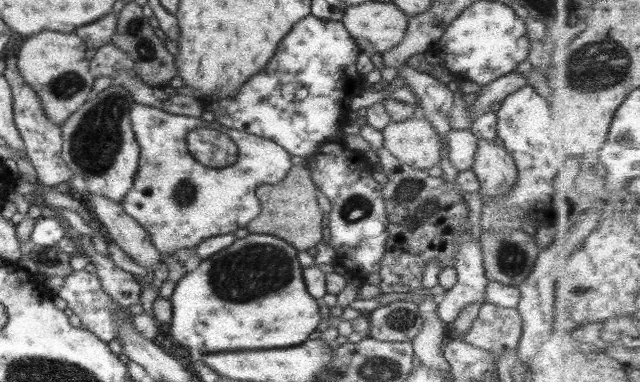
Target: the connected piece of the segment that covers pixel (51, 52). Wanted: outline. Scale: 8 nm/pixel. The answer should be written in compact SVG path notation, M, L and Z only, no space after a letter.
M47 30L27 38L19 46L16 56L19 75L35 92L43 115L53 124L63 123L90 95L94 78L89 71L89 61L85 59L85 49L83 41L75 34L57 34Z

